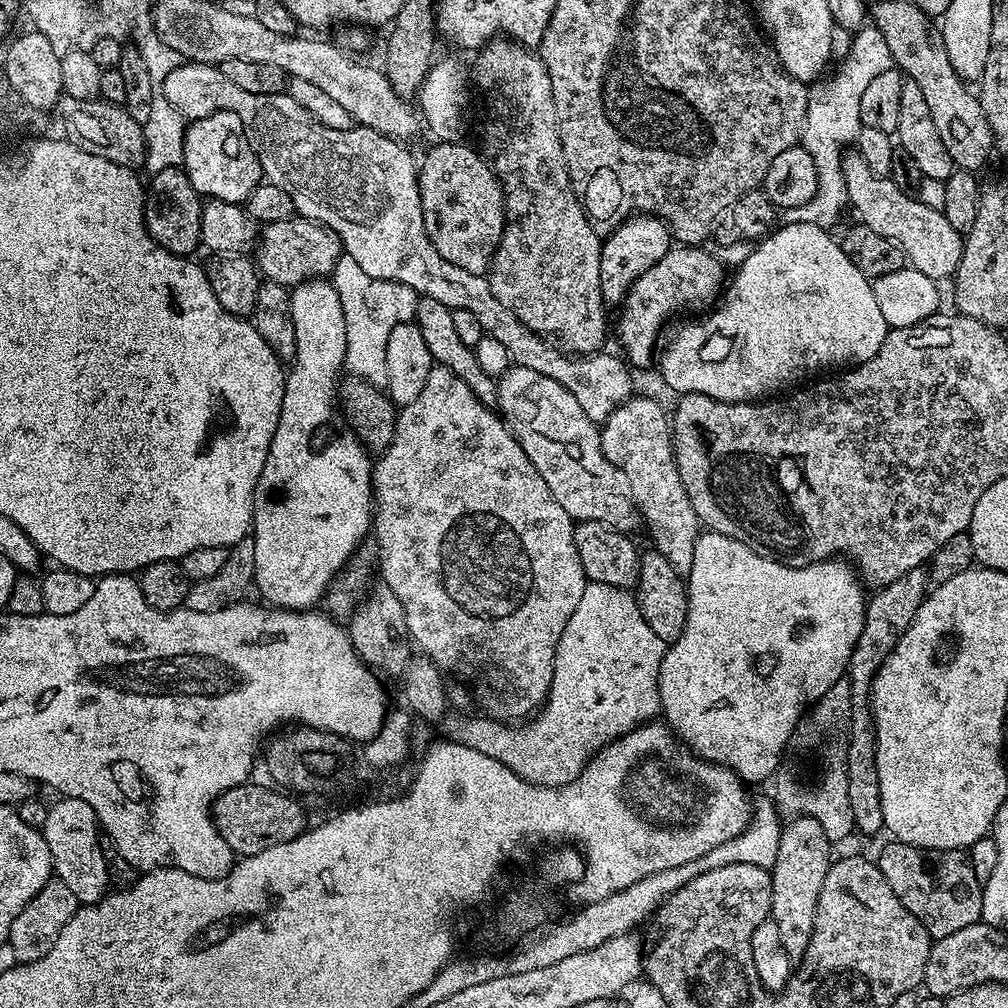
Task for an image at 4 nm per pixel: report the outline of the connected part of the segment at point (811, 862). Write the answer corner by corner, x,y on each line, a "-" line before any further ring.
800,814
797,820
792,820
783,825
781,841
778,843
778,856
770,869
773,882
773,898
770,919
778,926
778,934
782,937
782,946
786,946
786,954
799,962
804,957
804,952
810,946
810,938
814,930
814,918
818,910
818,894
822,894
822,882
826,882
828,867
834,859
833,841
829,840
826,830
813,816

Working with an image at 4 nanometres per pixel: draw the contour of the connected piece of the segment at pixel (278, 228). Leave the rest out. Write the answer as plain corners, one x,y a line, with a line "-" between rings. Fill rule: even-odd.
302,215
291,216
282,222
270,222
259,229
254,245
254,263
264,280
273,280
289,290
305,280
331,277
340,261
340,240
329,228
308,220

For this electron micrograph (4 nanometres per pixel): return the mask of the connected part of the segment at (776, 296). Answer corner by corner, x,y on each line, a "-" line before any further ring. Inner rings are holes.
806,222
781,223
769,232
753,247
750,258
735,269
736,277
733,280
731,277
727,289
728,301
721,308
713,307
704,314
709,316
694,321
669,342
660,360
661,378
676,394
697,392
731,404
746,404
775,397
799,385
807,372
819,368
840,370
874,358
889,326
878,310
869,277
863,276
858,266
850,262
841,241
837,237
835,240
832,234
827,228

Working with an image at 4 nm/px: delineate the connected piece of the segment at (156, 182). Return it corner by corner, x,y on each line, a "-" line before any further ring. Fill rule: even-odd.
183,167
162,170
155,173
151,179
152,181
147,181
144,194
144,225
148,236
159,248
165,248
167,252
173,252
176,256
191,257
192,251
201,247
200,231
202,230
202,210
204,209
202,197
194,190

